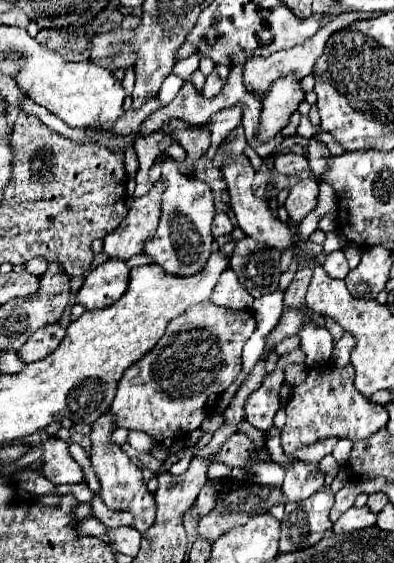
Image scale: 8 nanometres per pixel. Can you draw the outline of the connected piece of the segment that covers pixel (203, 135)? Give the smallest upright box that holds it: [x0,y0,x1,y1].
[161,120,211,176]

